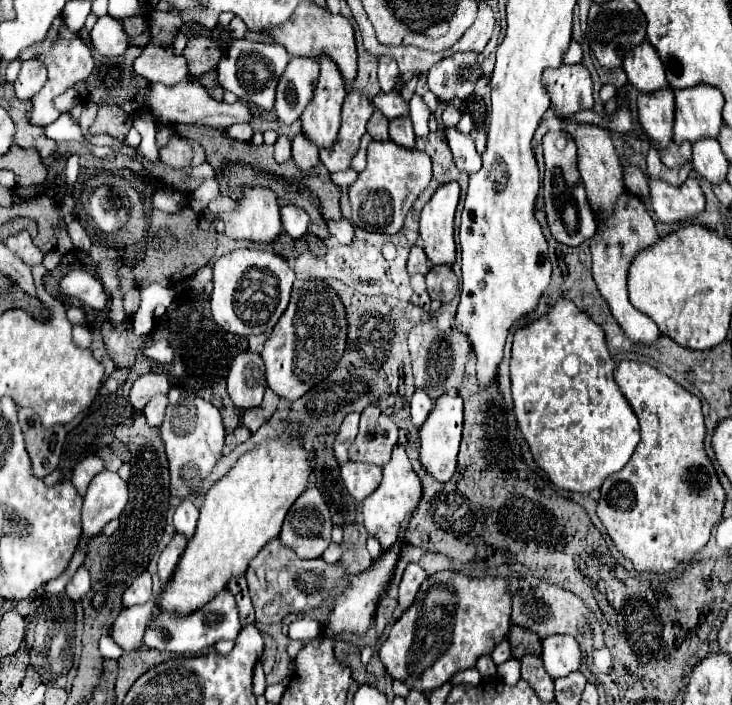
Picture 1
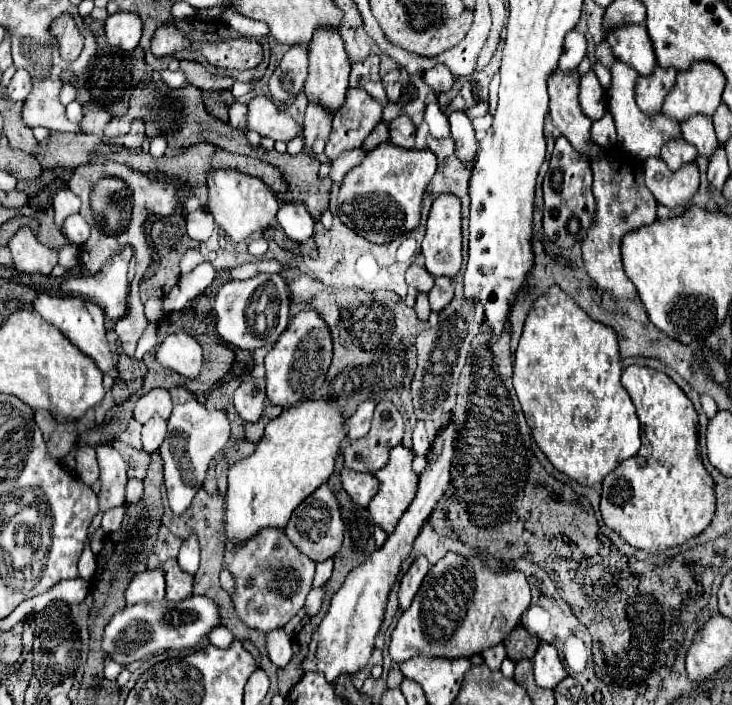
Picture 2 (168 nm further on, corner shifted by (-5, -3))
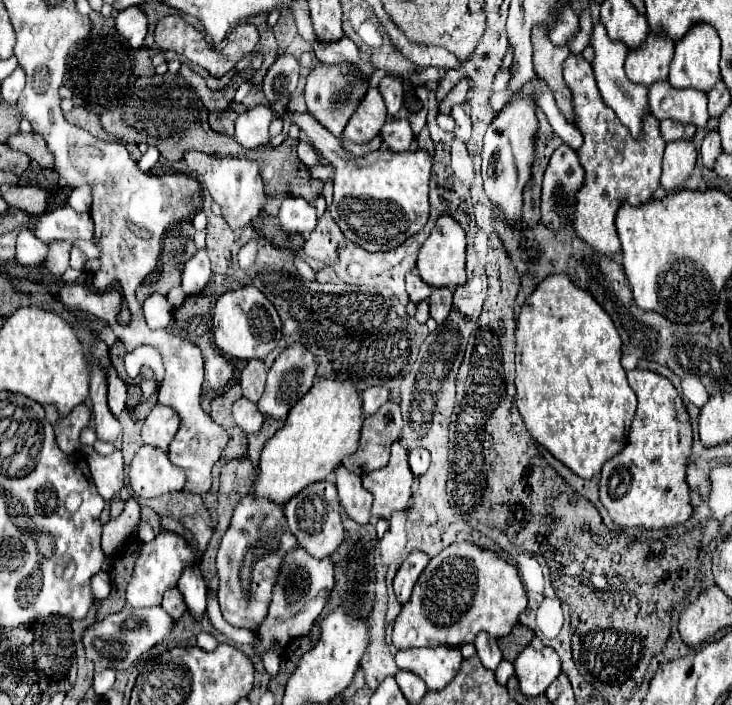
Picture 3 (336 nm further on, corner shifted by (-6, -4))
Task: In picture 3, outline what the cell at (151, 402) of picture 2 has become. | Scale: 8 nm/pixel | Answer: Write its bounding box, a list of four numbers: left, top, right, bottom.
[141,404,179,454]

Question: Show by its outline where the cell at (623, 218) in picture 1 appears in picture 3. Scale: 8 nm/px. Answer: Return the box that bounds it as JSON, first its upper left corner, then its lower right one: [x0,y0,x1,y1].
[563,54,665,258]

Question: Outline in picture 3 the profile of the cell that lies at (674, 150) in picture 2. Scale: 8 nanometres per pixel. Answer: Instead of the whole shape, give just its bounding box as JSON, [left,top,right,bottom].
[661,120,695,142]

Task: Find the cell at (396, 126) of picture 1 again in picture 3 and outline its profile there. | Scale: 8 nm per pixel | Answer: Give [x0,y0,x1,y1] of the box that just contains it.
[379,118,415,152]

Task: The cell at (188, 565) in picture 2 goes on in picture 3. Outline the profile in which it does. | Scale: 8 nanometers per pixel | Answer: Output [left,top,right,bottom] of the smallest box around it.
[179,568,207,622]

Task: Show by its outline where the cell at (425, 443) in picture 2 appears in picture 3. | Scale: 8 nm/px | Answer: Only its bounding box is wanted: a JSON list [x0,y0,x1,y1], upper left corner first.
[409,448,429,476]

